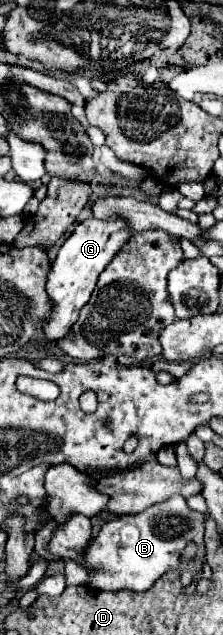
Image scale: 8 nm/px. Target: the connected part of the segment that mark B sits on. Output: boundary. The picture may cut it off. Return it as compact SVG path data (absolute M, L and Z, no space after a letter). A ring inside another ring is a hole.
M173 496L161 504L155 504L139 514L115 518L99 530L97 538L85 550L85 570L89 574L87 586L103 592L117 592L117 590L131 590L131 592L145 592L161 578L167 570L181 570L183 586L191 584L191 574L201 568L203 560L203 520L205 514L189 510L181 496ZM193 540L197 542L197 564L195 566L181 566L179 556L185 550L185 544Z

